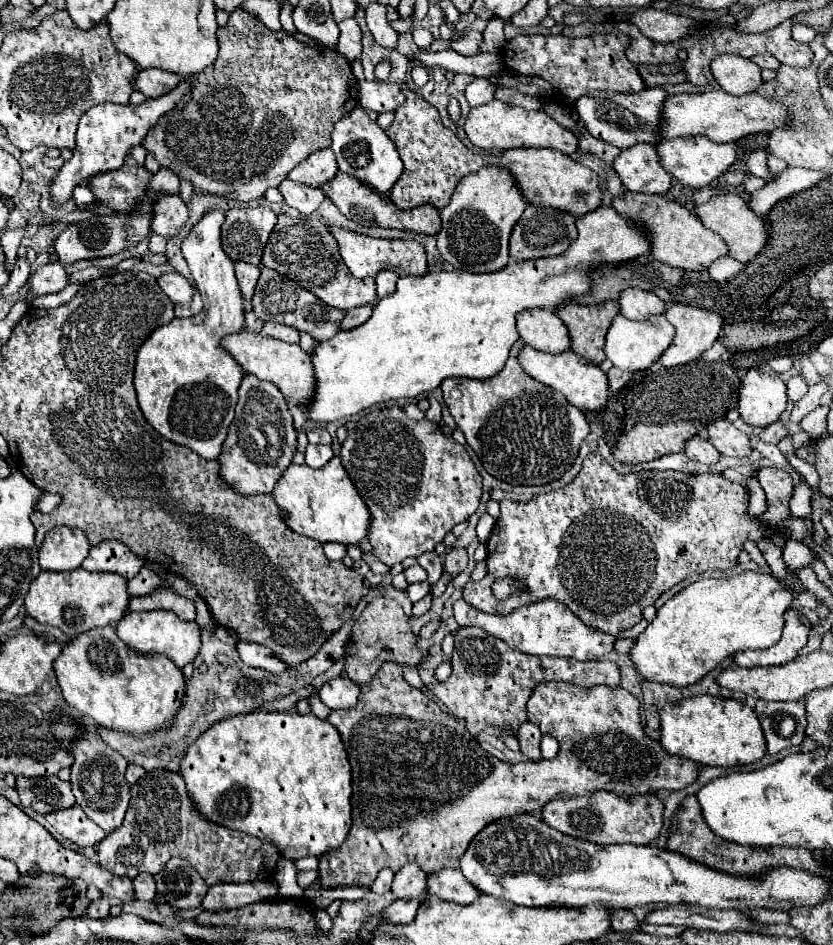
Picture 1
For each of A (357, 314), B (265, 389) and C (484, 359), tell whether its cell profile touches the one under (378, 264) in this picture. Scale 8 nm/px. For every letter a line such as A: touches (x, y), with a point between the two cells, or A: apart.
A: apart
B: apart
C: touches (413, 275)

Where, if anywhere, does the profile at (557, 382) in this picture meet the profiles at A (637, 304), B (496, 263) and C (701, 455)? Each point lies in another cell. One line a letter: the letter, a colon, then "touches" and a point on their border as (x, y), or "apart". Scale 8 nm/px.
A: apart
B: apart
C: apart

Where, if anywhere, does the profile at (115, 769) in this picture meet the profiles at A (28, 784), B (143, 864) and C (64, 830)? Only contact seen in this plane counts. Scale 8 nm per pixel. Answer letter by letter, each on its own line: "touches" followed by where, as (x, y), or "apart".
A: touches (73, 792)
B: touches (125, 812)
C: touches (90, 819)

